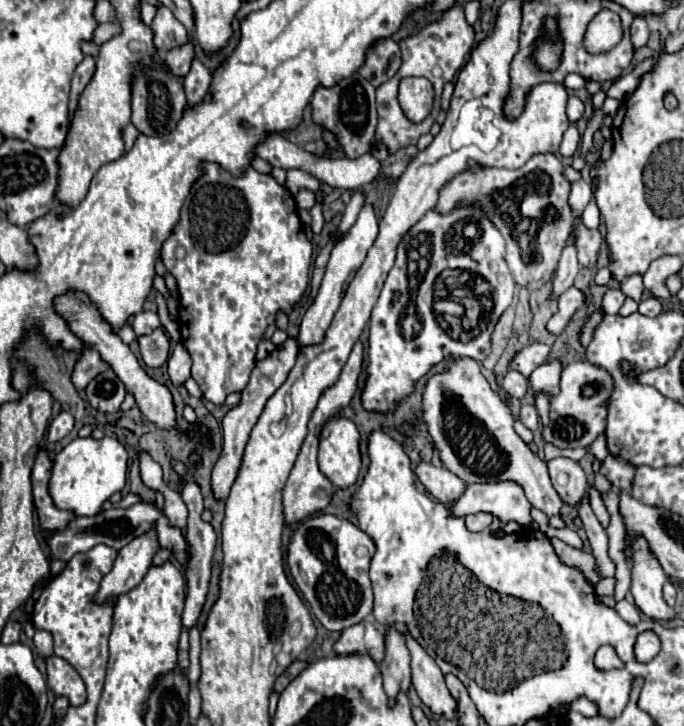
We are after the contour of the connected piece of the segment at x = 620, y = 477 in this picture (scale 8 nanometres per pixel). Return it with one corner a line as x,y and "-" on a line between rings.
611,454
601,464
601,474
617,488
629,490
633,472
635,468
631,464
625,464
625,460
617,460
617,456
611,456

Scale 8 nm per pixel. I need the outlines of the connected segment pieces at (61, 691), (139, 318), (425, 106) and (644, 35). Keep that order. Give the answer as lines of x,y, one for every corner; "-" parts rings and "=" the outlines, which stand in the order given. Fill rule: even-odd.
59,656
47,658
47,684
57,696
67,696
71,706
81,706
85,702
85,684
77,670
=
139,312
135,318
133,318
133,330
137,336
143,336
143,334
151,334
155,328
159,328
159,316
157,312
=
403,78
399,84
399,102
405,116
421,122
433,106
433,86
427,78
=
635,18
631,24
631,44
635,48
643,48
643,46
647,46
647,40
649,40
647,22
643,18

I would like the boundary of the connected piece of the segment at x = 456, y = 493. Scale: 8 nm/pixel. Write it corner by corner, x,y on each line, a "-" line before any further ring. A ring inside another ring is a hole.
421,460
415,464
413,472
425,486
425,490
443,504
455,502
461,496
461,492
465,492
465,484
445,466
433,466
431,462

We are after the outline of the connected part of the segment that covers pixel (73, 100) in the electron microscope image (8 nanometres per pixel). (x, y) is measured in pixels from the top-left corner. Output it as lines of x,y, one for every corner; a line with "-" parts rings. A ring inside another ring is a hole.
85,56
85,60
77,66
75,74
73,74
73,82
71,82
71,98
69,98
69,122
73,120
77,108
79,108
79,98
85,90
85,86
91,82
95,74
95,58

